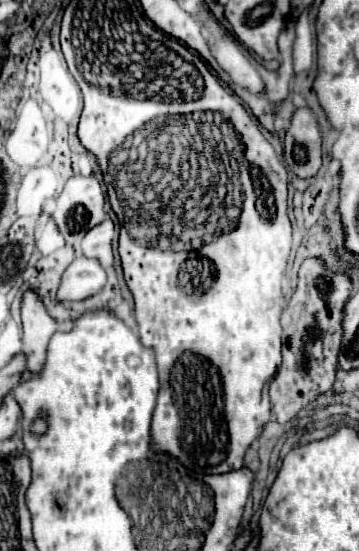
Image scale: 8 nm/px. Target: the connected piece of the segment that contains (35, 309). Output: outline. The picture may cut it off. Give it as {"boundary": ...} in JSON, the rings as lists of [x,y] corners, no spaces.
{"boundary":[[[25,296],[21,306],[21,318],[23,318],[23,344],[27,344],[23,350],[27,354],[27,360],[37,360],[37,366],[31,366],[33,372],[39,372],[45,360],[47,342],[55,330],[63,330],[63,324],[57,324],[43,304],[35,300],[35,296]]]}

